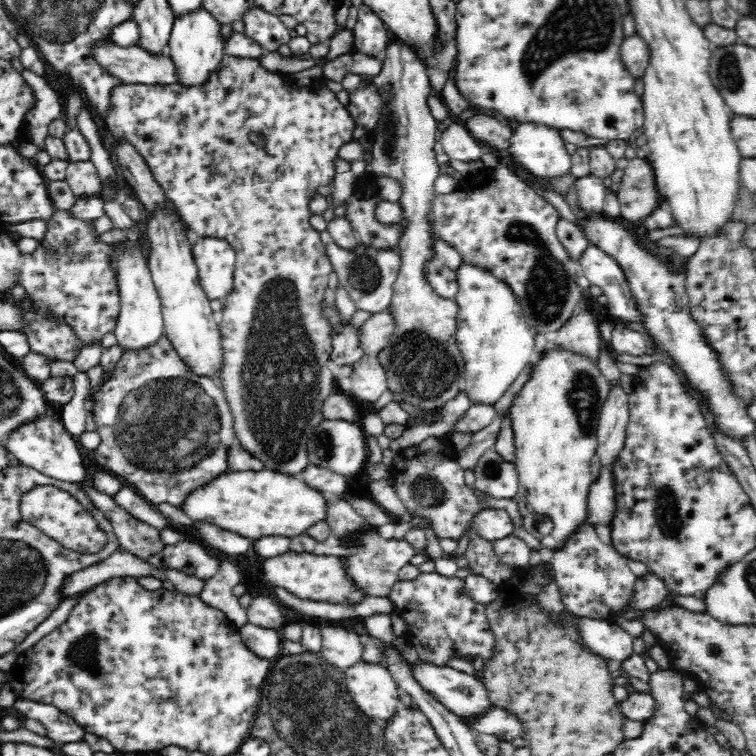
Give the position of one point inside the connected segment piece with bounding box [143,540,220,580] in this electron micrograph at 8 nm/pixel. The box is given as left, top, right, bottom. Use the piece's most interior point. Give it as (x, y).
(191, 558)

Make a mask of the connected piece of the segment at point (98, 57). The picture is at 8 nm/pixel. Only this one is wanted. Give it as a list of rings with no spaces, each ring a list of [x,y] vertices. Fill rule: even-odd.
[[[98,41],[91,48],[91,57],[114,79],[126,84],[171,85],[178,83],[175,66],[166,54],[150,54],[139,45],[121,47],[110,41]]]

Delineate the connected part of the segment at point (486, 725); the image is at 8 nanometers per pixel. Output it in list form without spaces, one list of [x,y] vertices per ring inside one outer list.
[[[492,707],[486,714],[472,717],[465,723],[473,732],[494,735],[500,741],[511,742],[523,733],[522,723],[516,715],[497,707]]]

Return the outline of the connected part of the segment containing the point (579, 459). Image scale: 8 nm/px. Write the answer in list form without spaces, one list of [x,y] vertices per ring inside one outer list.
[[[552,348],[532,367],[530,380],[514,396],[508,410],[515,444],[515,469],[519,474],[517,502],[525,529],[537,516],[546,516],[554,527],[547,536],[532,529],[541,546],[560,550],[586,522],[592,475],[590,459],[597,449],[597,428],[611,384],[586,357]]]

